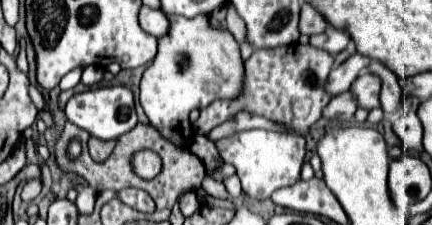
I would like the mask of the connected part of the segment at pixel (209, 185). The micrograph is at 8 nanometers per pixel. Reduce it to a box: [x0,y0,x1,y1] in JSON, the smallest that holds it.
[203,175,225,199]

